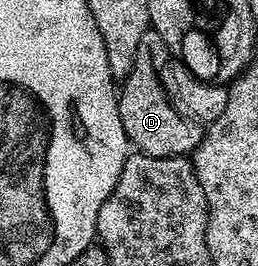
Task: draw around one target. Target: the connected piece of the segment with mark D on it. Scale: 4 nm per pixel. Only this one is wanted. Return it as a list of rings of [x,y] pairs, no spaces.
[[[146,30],[140,36],[140,48],[136,48],[136,60],[128,76],[121,79],[117,91],[120,108],[120,124],[124,124],[126,141],[135,151],[157,158],[181,158],[193,155],[200,144],[204,130],[198,122],[186,118],[172,106],[159,74],[158,50],[166,50],[164,40],[155,30]]]

